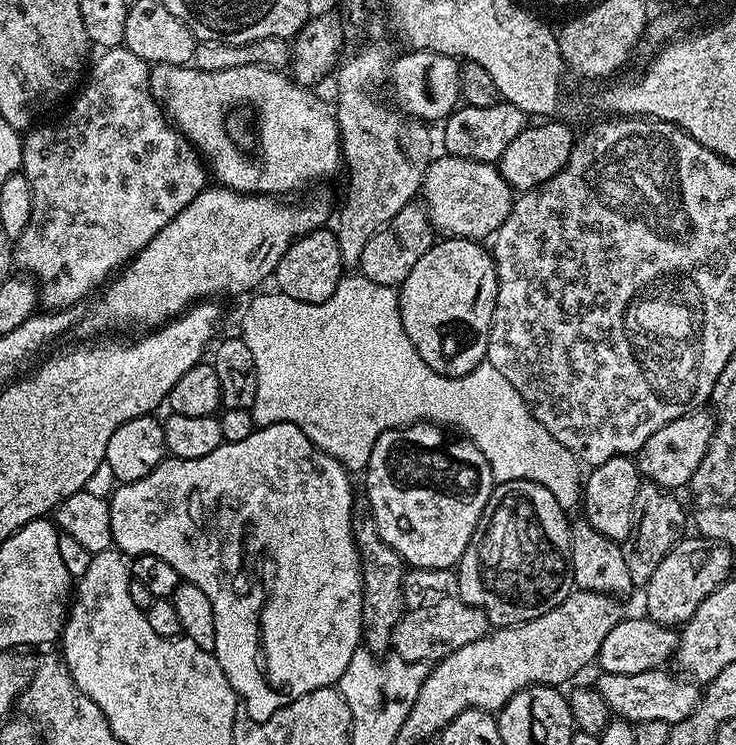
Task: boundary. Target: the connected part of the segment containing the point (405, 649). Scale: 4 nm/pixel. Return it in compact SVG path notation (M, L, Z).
M412 568L404 573L404 613L392 631L391 651L408 662L435 662L488 635L486 614L460 597L456 572L450 568Z

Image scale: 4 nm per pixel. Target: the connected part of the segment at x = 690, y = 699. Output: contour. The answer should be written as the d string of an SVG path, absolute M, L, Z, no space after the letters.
M659 667L655 668L654 670L642 670L642 674L610 674L609 672L606 672L599 677L601 680L598 681L598 687L600 693L602 694L602 698L606 698L606 706L610 706L610 710L617 717L629 721L633 725L637 724L638 722L666 722L667 724L673 725L677 724L678 722L682 722L683 720L685 720L685 718L687 718L690 715L690 713L696 708L696 703L700 701L702 692L699 687L697 689L695 688L695 686L697 687L697 685L693 683L691 679L685 678L683 675L680 674L675 674L676 676L671 676L670 673L664 671L668 670L665 670L663 667Z

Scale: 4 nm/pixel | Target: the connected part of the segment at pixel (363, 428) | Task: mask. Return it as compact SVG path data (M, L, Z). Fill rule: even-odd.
M345 274L341 276L334 294L330 294L330 298L326 298L326 302L321 304L298 302L298 298L290 298L282 291L271 291L261 291L259 294L256 294L261 294L261 296L253 295L251 297L253 300L249 302L248 309L244 312L242 339L246 342L246 346L250 346L250 354L254 354L254 366L256 367L256 377L258 378L258 394L254 398L250 409L252 421L257 426L290 422L294 426L298 426L298 430L302 430L302 434L306 434L306 438L310 438L310 442L316 448L340 461L348 469L349 473L360 474L367 469L370 450L374 450L374 442L386 430L404 428L408 424L421 422L444 426L457 424L461 428L459 431L467 439L472 440L474 446L478 446L478 450L482 450L482 454L486 454L486 462L490 462L493 481L502 484L511 480L538 482L542 486L546 486L546 490L550 490L550 494L554 494L558 506L565 510L571 510L575 504L577 507L581 503L582 472L580 476L580 471L582 471L582 465L580 461L576 459L573 452L566 450L566 446L562 446L562 442L558 442L554 438L554 434L550 434L550 430L546 430L546 426L542 426L534 419L532 411L524 404L524 400L518 394L518 390L514 390L514 386L510 386L510 382L506 382L506 378L502 378L502 374L498 374L498 370L494 370L492 364L487 362L479 364L475 370L465 376L440 376L434 370L430 370L430 366L426 366L426 362L422 362L422 354L418 354L418 350L414 350L414 342L410 342L410 334L406 334L406 326L402 326L400 293L396 288L382 286L378 282L370 282L370 278L359 274Z

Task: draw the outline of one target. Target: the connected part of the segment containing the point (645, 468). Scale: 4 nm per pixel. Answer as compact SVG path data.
M697 410L687 412L682 418L674 418L662 430L654 430L650 438L640 448L638 453L638 467L640 475L645 481L656 484L660 488L680 490L683 484L693 483L698 466L712 440L714 416L711 411Z

